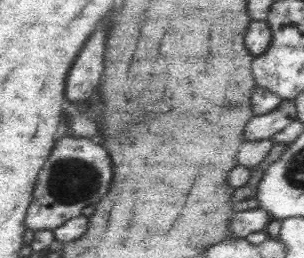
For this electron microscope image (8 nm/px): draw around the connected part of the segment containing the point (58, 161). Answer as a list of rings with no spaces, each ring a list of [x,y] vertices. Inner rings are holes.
[[[69,133],[55,139],[53,150],[35,181],[32,199],[25,213],[25,229],[34,233],[55,231],[64,222],[79,216],[85,206],[99,202],[99,198],[105,196],[109,182],[109,156],[98,141]]]

